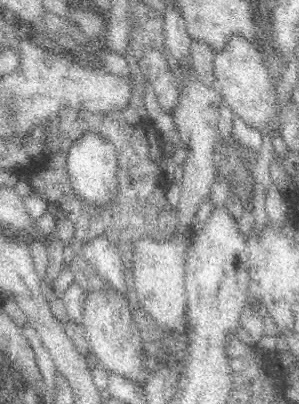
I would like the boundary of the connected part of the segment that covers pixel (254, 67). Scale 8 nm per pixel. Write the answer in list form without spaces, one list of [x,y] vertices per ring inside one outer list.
[[[233,32],[226,41],[224,48],[214,49],[213,77],[215,89],[220,93],[233,115],[244,120],[252,128],[259,128],[265,123],[271,124],[272,138],[279,136],[278,131],[272,127],[280,110],[275,109],[274,101],[278,99],[277,91],[270,82],[270,76],[264,65],[264,48],[257,47],[250,39],[246,39],[240,32]]]

